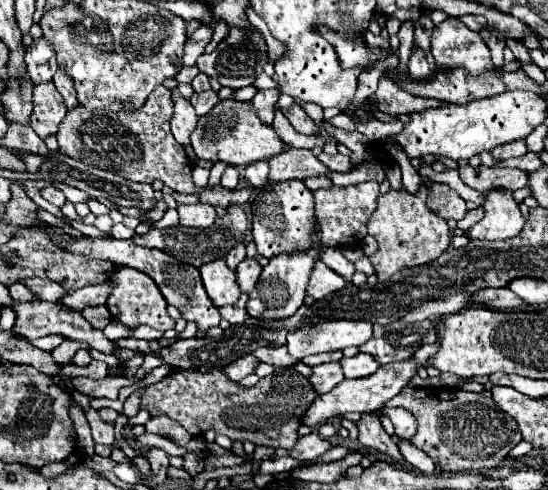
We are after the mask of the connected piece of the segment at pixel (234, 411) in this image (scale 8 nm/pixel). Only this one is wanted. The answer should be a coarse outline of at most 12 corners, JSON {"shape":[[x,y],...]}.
{"shape":[[296,369],[244,387],[170,373],[142,405],[192,435],[290,449],[318,397]]}

